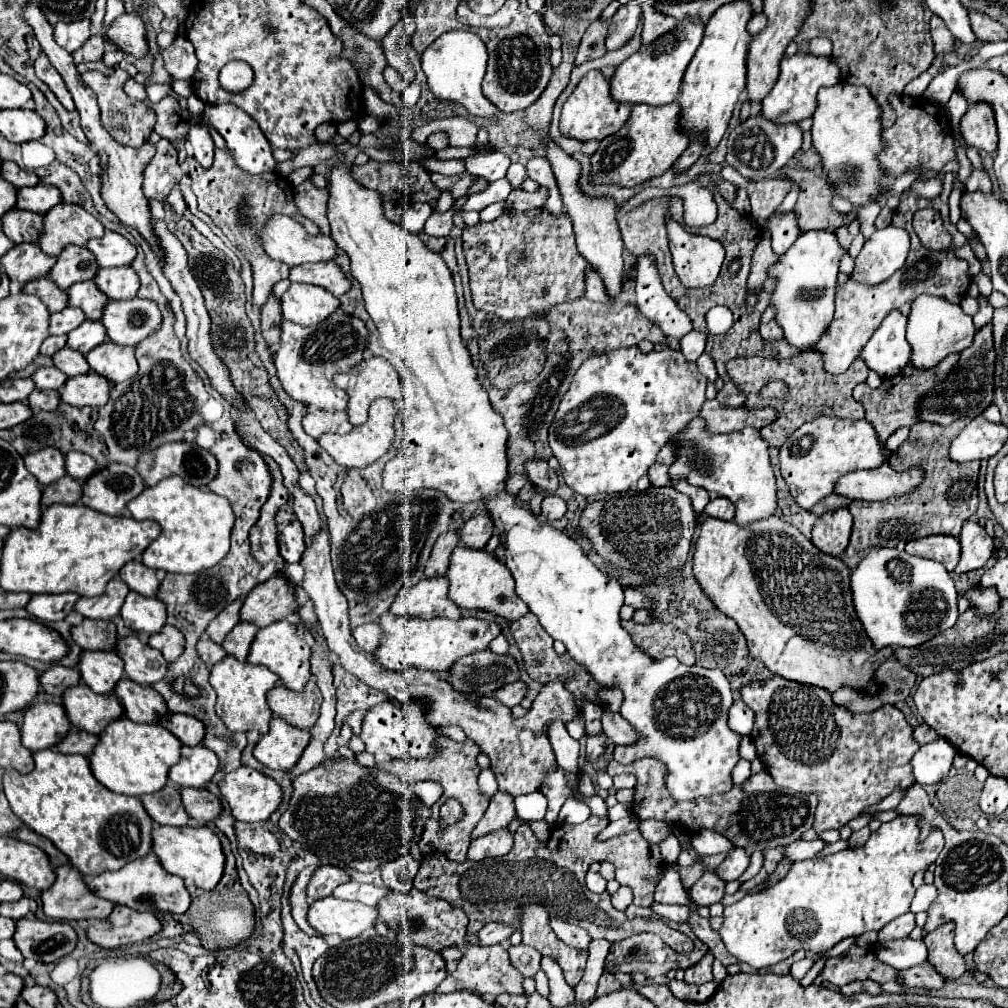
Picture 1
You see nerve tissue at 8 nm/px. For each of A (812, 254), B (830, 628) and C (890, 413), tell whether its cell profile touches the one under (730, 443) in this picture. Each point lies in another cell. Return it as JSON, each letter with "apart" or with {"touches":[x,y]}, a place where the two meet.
{"A":"apart","B":{"touches":[752,523]},"C":"apart"}

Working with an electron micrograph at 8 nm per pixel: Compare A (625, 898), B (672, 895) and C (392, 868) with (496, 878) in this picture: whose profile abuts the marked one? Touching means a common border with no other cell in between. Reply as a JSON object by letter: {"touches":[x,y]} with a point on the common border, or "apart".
{"A":{"touches":[614,906]},"B":{"touches":[657,884]},"C":{"touches":[416,874]}}

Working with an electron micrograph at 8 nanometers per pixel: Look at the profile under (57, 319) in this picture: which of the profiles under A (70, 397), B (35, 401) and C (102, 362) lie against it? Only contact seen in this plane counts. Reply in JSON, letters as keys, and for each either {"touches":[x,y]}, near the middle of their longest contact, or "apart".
{"A":"apart","B":"apart","C":"apart"}

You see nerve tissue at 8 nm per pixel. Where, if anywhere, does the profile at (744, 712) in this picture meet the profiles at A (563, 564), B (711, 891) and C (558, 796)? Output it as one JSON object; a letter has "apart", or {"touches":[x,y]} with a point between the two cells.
{"A":{"touches":[727,721]},"B":"apart","C":"apart"}

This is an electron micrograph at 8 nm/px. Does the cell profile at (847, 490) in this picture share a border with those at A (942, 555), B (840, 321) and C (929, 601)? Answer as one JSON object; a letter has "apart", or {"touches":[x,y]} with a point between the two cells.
{"A":"apart","B":"apart","C":"apart"}

